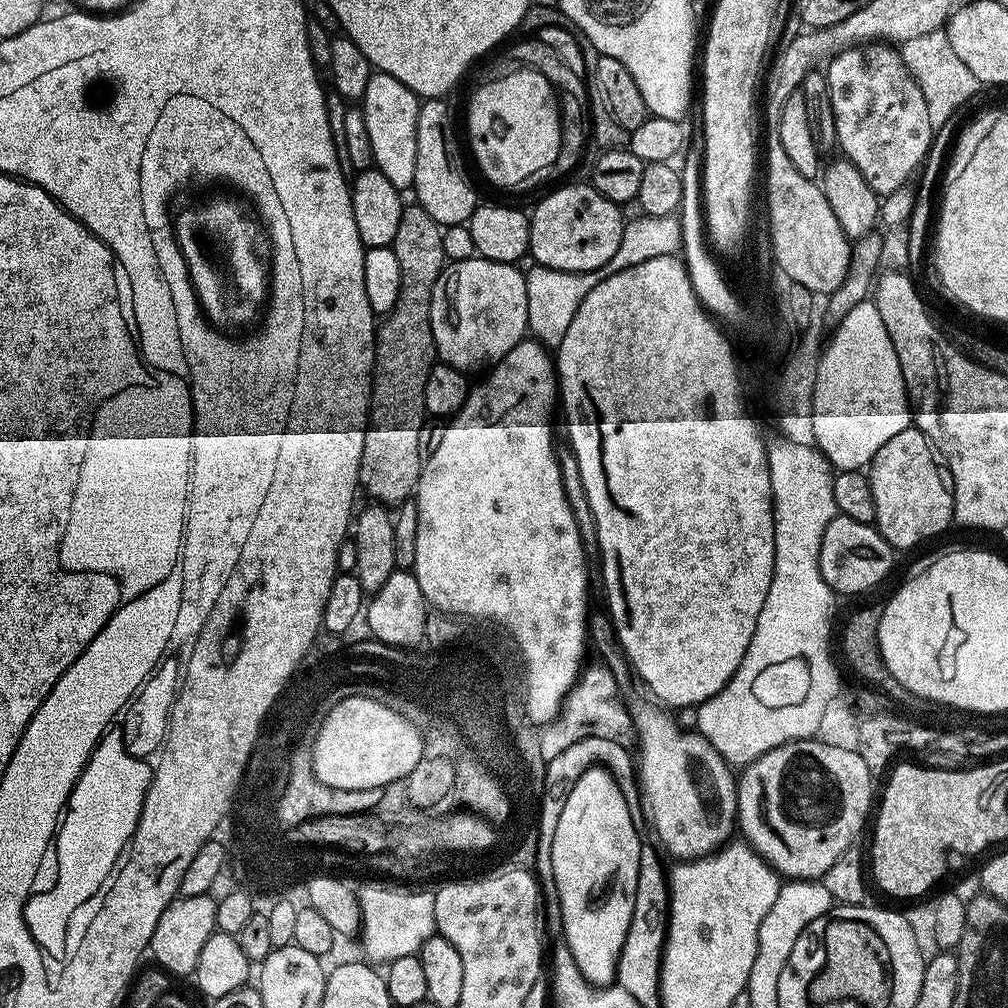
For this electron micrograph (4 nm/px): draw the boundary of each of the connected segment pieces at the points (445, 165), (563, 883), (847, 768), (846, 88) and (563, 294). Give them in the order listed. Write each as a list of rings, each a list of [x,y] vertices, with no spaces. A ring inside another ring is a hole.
[[[428,98],[420,105],[418,114],[418,158],[414,162],[414,182],[412,188],[416,196],[415,203],[421,204],[441,226],[450,224],[463,224],[472,216],[472,211],[477,206],[478,197],[472,189],[472,184],[468,181],[468,176],[464,173],[464,168],[460,165],[460,156],[456,153],[456,124],[452,121],[452,108],[444,98]]]
[[[603,766],[587,768],[574,782],[574,790],[570,790],[566,806],[562,806],[558,827],[552,835],[553,880],[561,903],[562,937],[570,948],[578,970],[589,983],[597,986],[611,985],[616,979],[616,964],[630,930],[640,873],[642,832],[630,818],[620,786],[621,781],[609,769]]]
[[[815,738],[811,740],[795,740],[789,744],[778,746],[766,754],[762,754],[754,763],[747,765],[741,772],[744,773],[739,773],[736,786],[736,814],[738,817],[739,831],[744,831],[743,839],[747,844],[750,845],[773,870],[788,880],[814,880],[822,878],[826,874],[826,870],[830,870],[830,866],[834,866],[834,862],[838,862],[838,854],[842,854],[857,843],[856,835],[863,830],[864,823],[866,823],[867,820],[869,823],[870,813],[874,808],[874,796],[872,800],[874,777],[870,774],[870,770],[866,770],[866,762],[862,762],[862,758],[857,750],[842,750],[838,746],[826,746],[821,740]]]
[[[887,42],[845,48],[827,64],[826,77],[843,159],[856,167],[877,196],[894,194],[912,180],[934,139],[922,90],[908,72],[901,53]]]
[[[643,215],[637,218],[637,220],[629,220],[625,223],[622,242],[618,246],[618,254],[614,254],[614,258],[610,258],[610,262],[606,262],[604,268],[599,268],[593,272],[559,272],[553,268],[532,266],[532,269],[527,269],[525,275],[527,309],[529,311],[527,331],[531,333],[544,348],[548,350],[559,348],[562,338],[570,326],[570,322],[574,322],[574,314],[578,314],[578,306],[582,302],[582,298],[586,298],[586,294],[590,294],[590,290],[594,290],[594,286],[598,286],[598,282],[605,280],[610,272],[617,272],[623,268],[629,268],[630,266],[638,266],[638,262],[646,262],[650,258],[677,255],[677,253],[681,251],[682,242],[680,221],[675,215],[664,217]]]

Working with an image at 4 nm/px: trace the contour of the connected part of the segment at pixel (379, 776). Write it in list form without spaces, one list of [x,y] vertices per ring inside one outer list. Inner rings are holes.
[[[356,696],[338,702],[325,718],[322,730],[313,743],[312,765],[314,774],[318,774],[318,782],[338,790],[383,790],[388,784],[409,776],[423,756],[425,737],[404,715],[393,705],[372,697]]]

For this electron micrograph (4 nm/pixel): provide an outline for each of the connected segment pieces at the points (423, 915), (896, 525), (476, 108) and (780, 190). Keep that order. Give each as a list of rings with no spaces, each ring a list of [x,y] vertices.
[[[368,882],[364,889],[360,888],[358,895],[360,900],[361,908],[361,920],[360,929],[358,931],[358,939],[364,943],[364,952],[369,961],[377,962],[376,960],[384,960],[383,962],[391,962],[397,960],[398,958],[406,958],[407,956],[415,956],[419,953],[421,946],[428,941],[428,939],[436,932],[436,919],[434,918],[434,895],[431,891],[429,892],[415,892],[412,888],[400,888],[404,886],[393,886],[388,882]]]
[[[915,426],[895,434],[871,459],[866,475],[874,495],[874,526],[894,550],[912,548],[953,523],[952,492],[937,465],[927,436]]]
[[[535,68],[517,69],[497,80],[486,81],[468,100],[468,144],[481,174],[496,188],[516,186],[543,168],[551,169],[560,149],[560,105],[556,89]]]
[[[776,76],[772,80],[772,89],[768,92],[768,200],[769,220],[772,227],[773,254],[775,267],[781,268],[793,284],[806,286],[813,294],[827,294],[833,292],[838,286],[842,286],[842,280],[846,278],[848,263],[852,260],[852,244],[847,234],[838,226],[838,218],[834,218],[834,210],[830,210],[830,202],[826,202],[824,189],[815,179],[798,174],[794,170],[794,162],[786,158],[786,150],[782,150],[782,138],[780,137],[780,107],[784,100],[790,98],[794,91],[791,84],[784,76]]]

